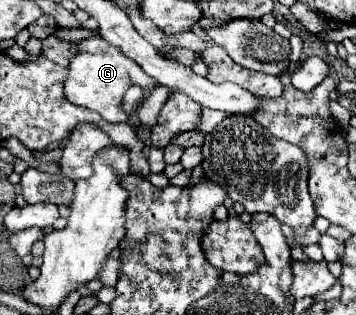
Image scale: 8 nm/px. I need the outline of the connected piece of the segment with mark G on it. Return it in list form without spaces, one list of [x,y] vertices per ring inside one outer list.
[[[100,36],[78,42],[78,54],[70,60],[68,78],[64,82],[64,94],[72,104],[98,112],[106,122],[126,122],[128,116],[122,112],[120,104],[124,92],[132,85],[141,86],[148,98],[156,82],[136,62],[126,58],[118,48],[110,46]]]

